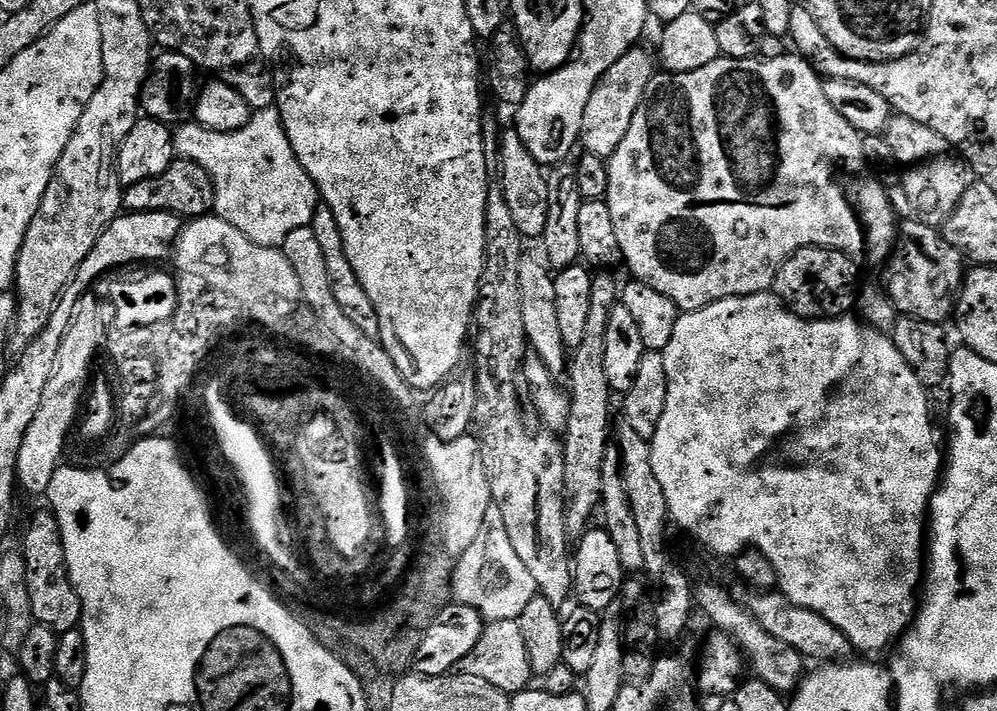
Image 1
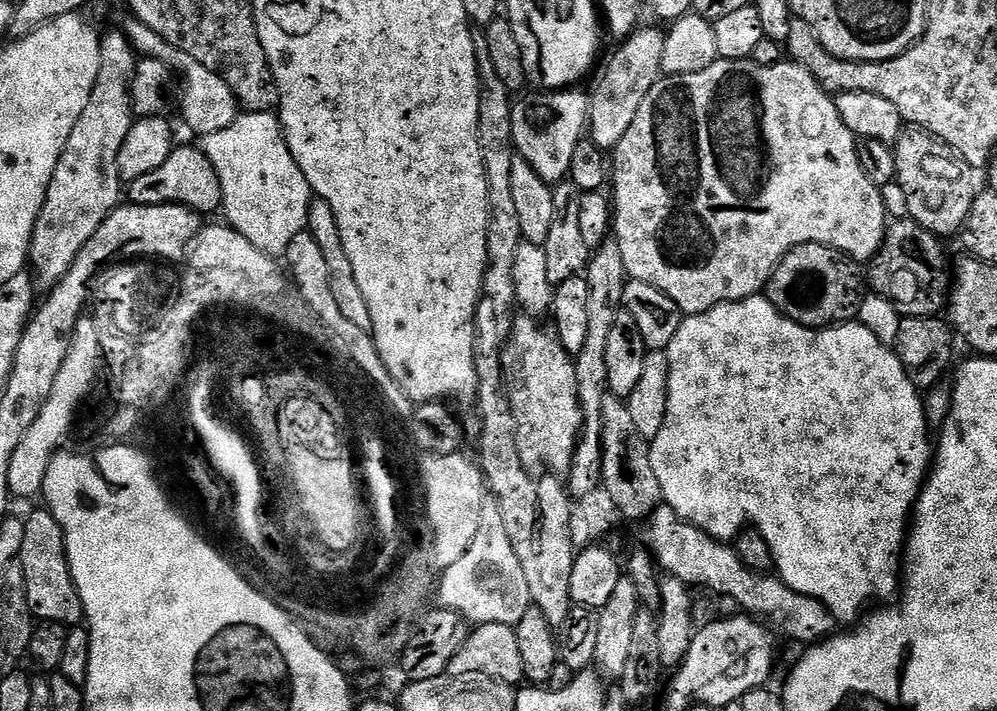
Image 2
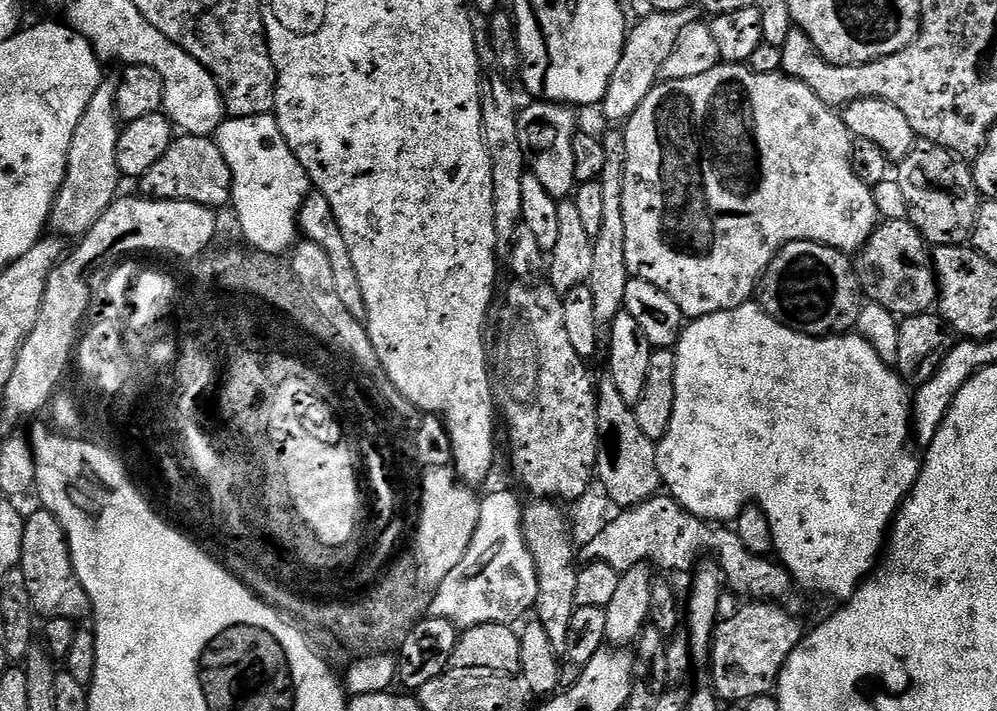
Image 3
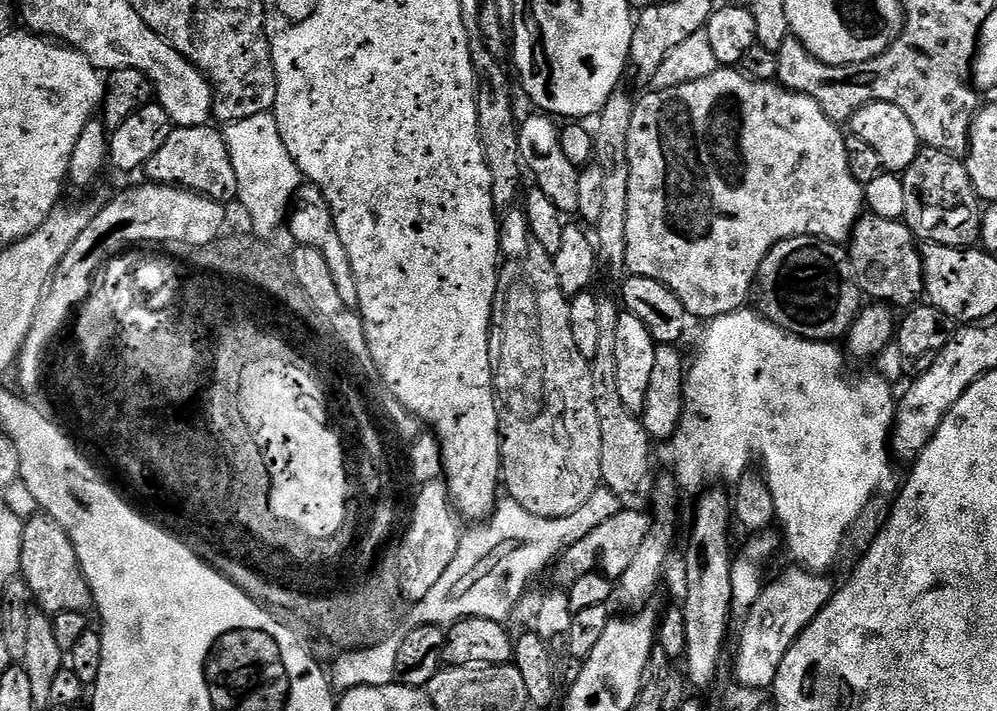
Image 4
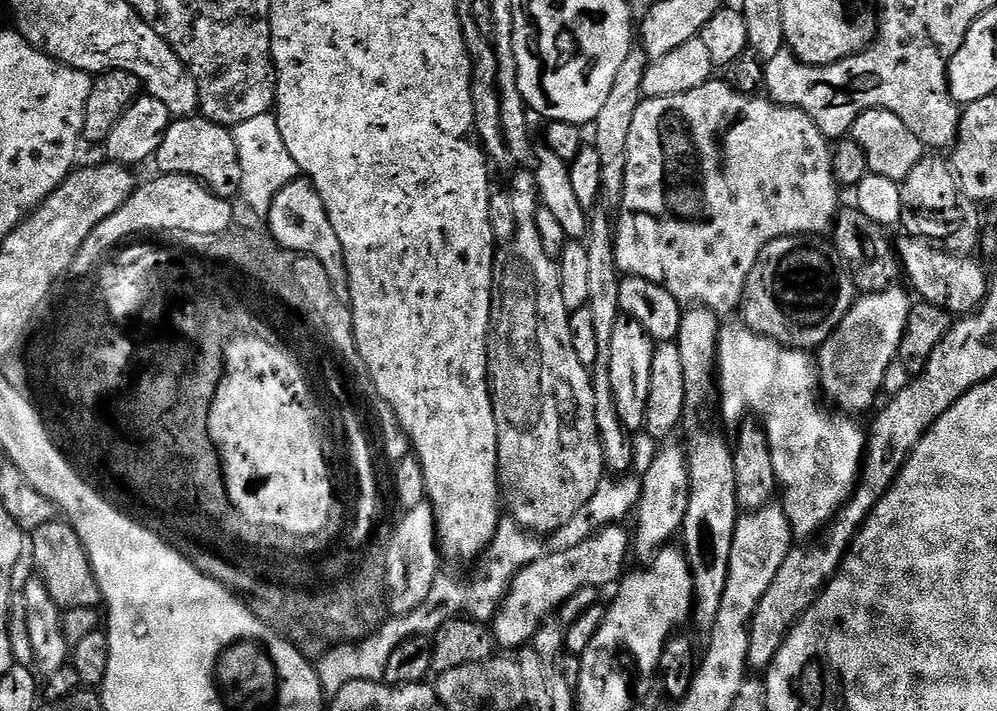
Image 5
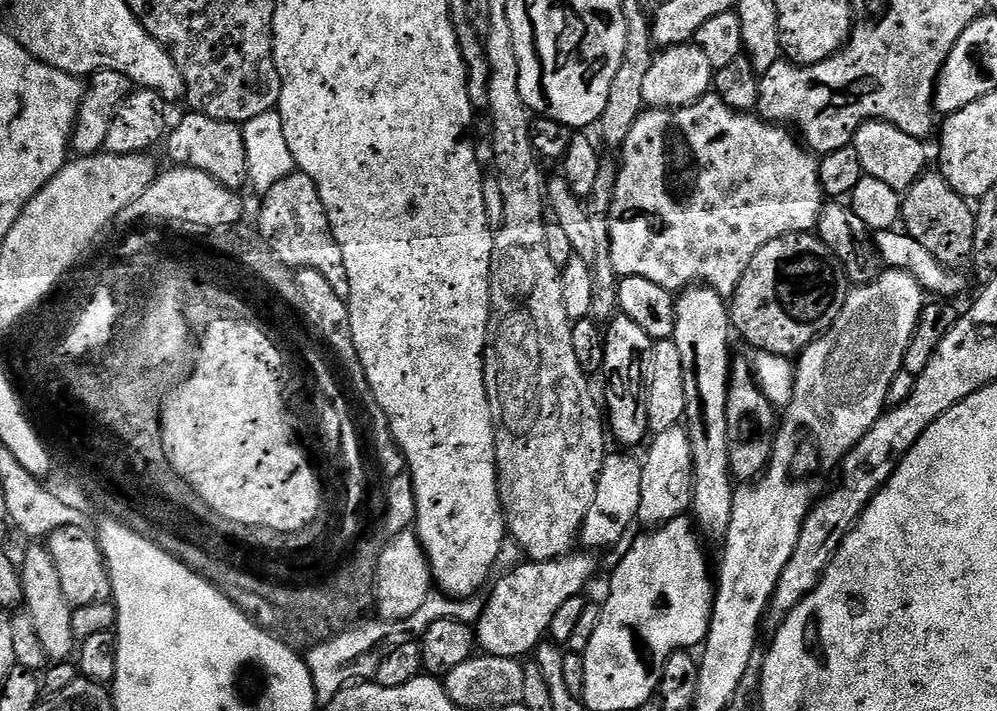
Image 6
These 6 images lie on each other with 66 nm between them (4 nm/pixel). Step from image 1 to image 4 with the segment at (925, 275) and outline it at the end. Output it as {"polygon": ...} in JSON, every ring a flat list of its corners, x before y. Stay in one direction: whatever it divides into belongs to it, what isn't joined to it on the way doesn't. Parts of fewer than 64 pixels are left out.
{"polygon":[[861,215,852,228,846,247,848,261,852,263,852,273,856,276,861,293,867,299,869,296,869,301,879,302,896,310,907,310,921,303,925,290,920,244,903,219]]}

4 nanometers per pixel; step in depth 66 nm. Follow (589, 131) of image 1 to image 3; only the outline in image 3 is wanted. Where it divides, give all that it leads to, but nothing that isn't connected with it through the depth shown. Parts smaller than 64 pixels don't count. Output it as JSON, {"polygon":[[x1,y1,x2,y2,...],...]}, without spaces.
{"polygon":[[696,6,677,12,653,12,649,17,637,19,629,27,628,34,624,37,622,58,618,58,618,66,614,69,602,101,604,116,612,123,609,125,623,125,632,117,634,110,642,106,642,98,646,98,646,94,650,94,650,90,655,88,660,80,660,71,666,63,666,58,670,58,670,50,678,46,682,30,697,23,701,16,701,9]]}

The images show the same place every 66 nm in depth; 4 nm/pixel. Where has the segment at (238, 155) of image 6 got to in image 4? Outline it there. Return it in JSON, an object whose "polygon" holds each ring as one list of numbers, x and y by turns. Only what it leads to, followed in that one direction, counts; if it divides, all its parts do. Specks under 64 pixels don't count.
{"polygon":[[202,126,173,127,170,138,162,142,158,154,150,158,142,172,153,184,169,184,172,188,184,188,209,196,219,204,231,205,238,197,238,174,234,174,234,162,230,162,230,150,224,141,224,133,219,127]]}

